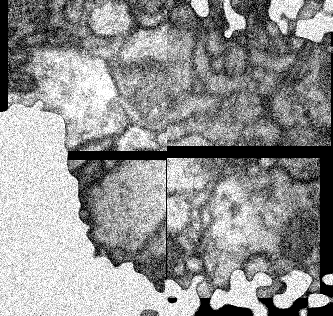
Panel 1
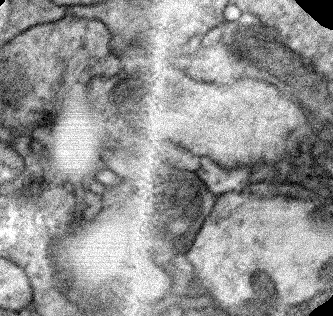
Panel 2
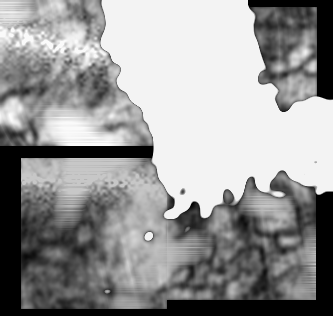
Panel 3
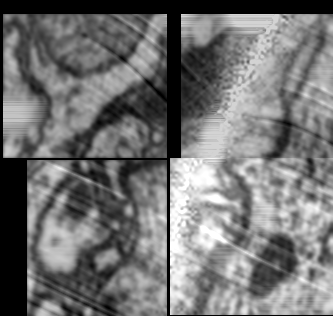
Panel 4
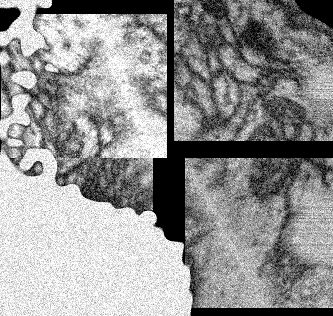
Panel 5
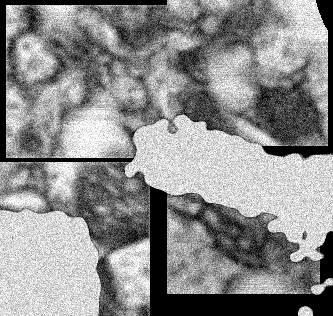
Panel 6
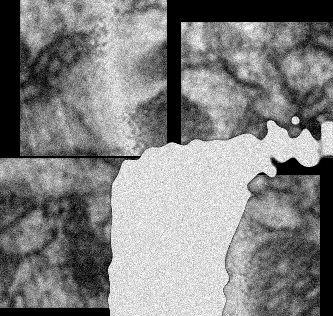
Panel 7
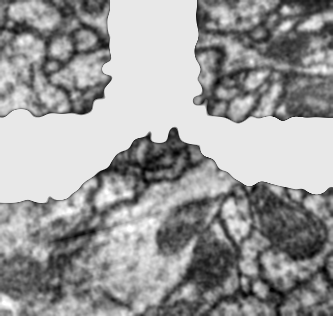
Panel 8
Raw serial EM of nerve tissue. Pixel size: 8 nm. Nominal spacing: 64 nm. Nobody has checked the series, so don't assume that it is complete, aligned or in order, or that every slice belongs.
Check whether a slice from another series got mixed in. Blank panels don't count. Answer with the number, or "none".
4

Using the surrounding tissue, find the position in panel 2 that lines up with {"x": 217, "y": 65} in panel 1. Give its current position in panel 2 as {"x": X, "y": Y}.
{"x": 99, "y": 188}

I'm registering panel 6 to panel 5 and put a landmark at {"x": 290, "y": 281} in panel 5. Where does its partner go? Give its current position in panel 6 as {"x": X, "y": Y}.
{"x": 320, "y": 139}

